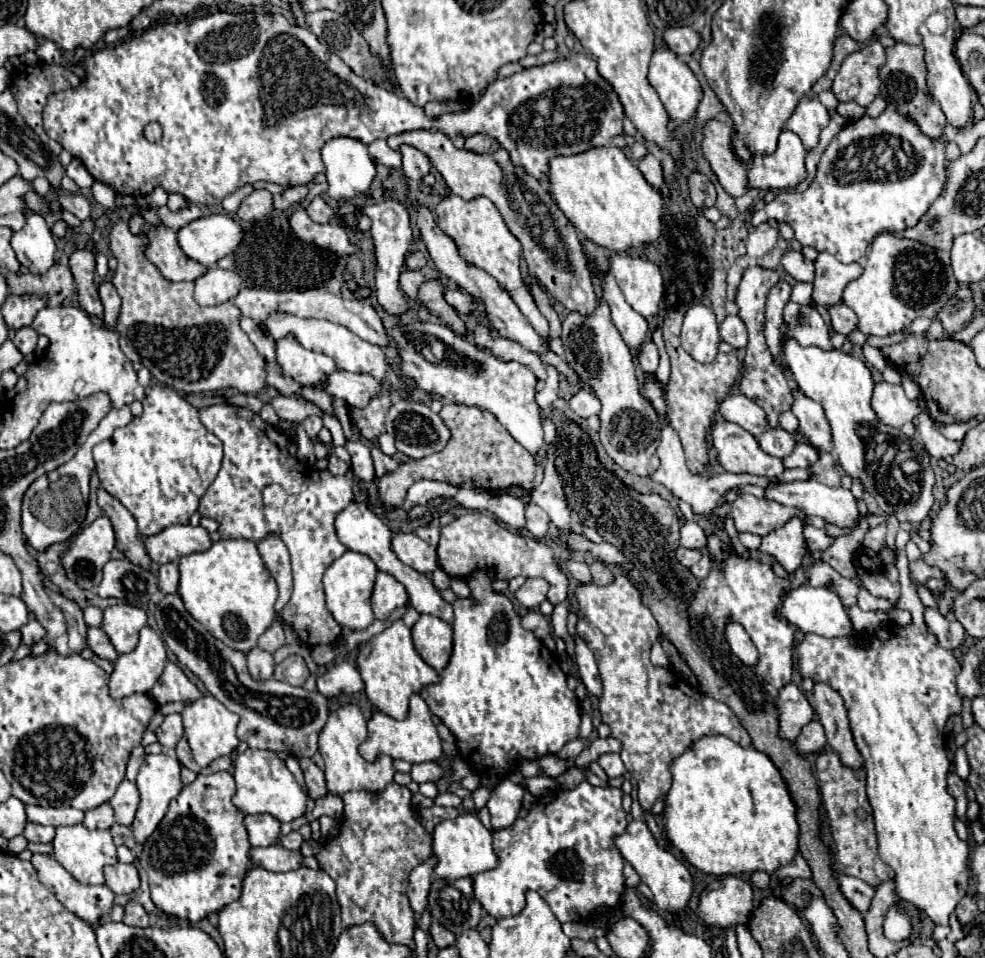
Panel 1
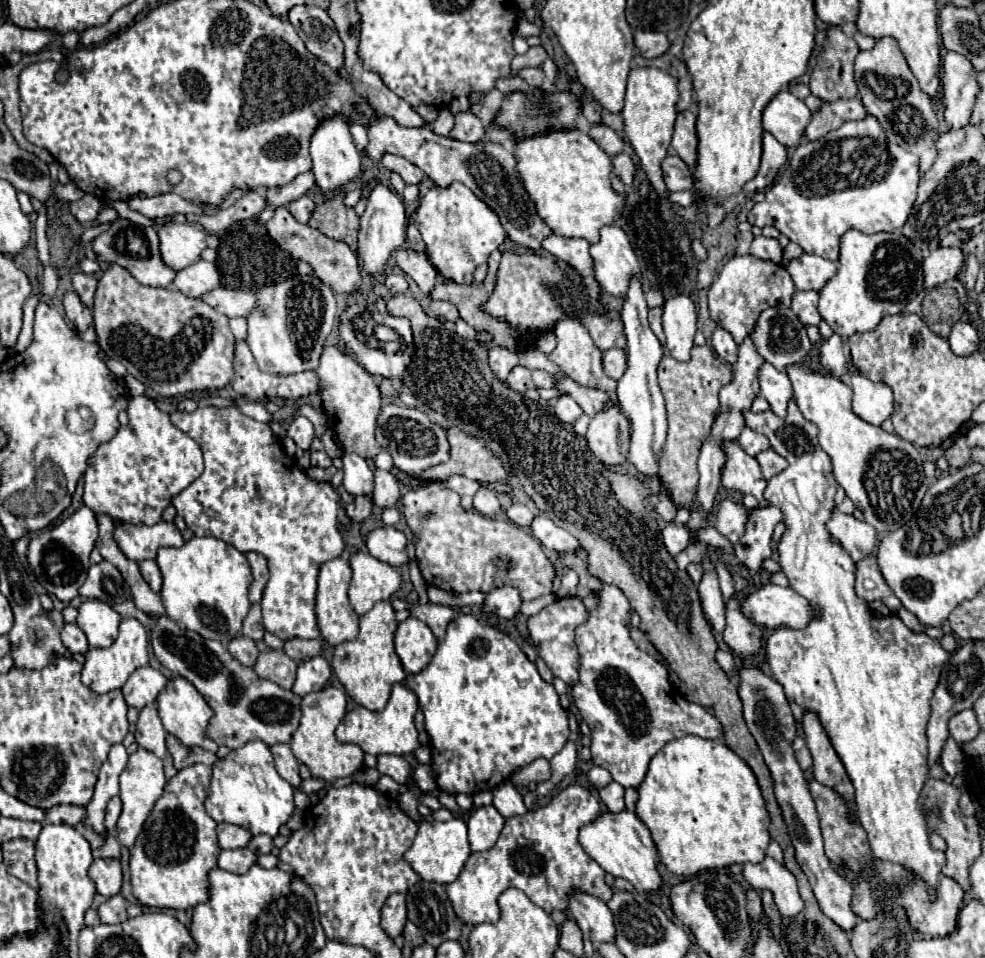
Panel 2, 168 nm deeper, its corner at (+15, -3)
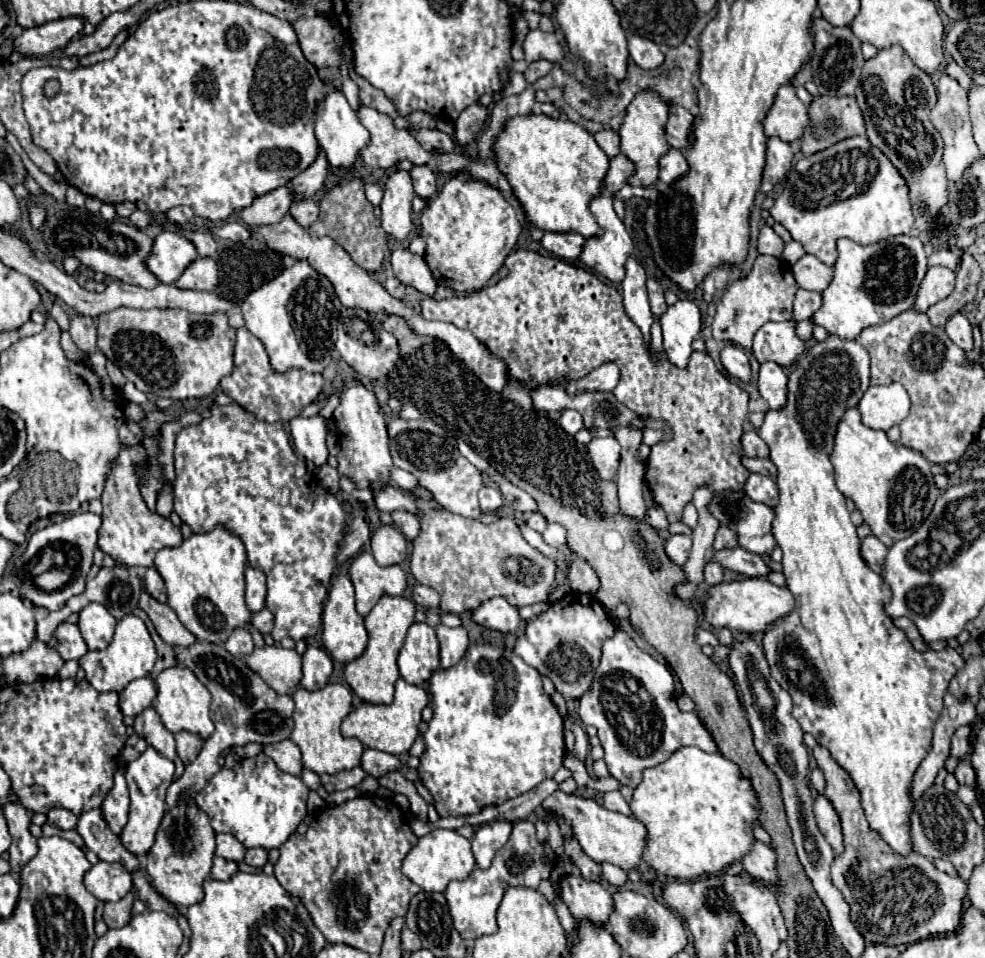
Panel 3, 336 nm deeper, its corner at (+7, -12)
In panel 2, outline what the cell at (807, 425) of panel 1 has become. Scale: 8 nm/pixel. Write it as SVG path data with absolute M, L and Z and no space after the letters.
M764 361L760 365L758 379L760 379L760 395L770 403L770 407L776 415L784 417L788 399L792 399L792 395L794 395L790 377L784 371L774 369L768 361Z

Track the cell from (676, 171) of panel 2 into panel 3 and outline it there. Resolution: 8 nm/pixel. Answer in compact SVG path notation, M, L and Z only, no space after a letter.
M670 148L670 152L666 156L662 156L662 160L660 160L660 180L666 184L672 184L672 182L680 180L680 176L684 176L684 172L688 172L688 162L686 162L684 154L676 148Z

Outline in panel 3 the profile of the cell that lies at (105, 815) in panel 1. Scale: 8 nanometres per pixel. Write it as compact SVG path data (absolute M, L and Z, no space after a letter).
M54 808L48 812L48 824L58 826L62 830L72 830L78 824L78 816L74 812L64 810L64 808Z

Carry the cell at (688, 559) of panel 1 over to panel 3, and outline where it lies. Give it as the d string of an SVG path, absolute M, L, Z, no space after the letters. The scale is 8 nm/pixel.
M740 546L732 548L732 550L714 552L712 562L718 562L726 570L732 570L732 572L738 572L738 574L744 574L750 578L760 578L760 576L766 578L770 574L768 564L760 556L750 554Z

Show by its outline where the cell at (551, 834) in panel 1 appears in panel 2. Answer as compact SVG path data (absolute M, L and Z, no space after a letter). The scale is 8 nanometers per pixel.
M568 785L558 791L548 805L528 811L522 817L506 819L496 845L490 851L472 853L458 879L444 887L456 917L462 923L472 925L496 923L500 917L498 895L508 887L522 889L532 903L542 907L546 913L564 911L574 887L608 901L612 889L604 881L604 869L578 843L580 827L596 819L598 813L600 803L588 789Z

